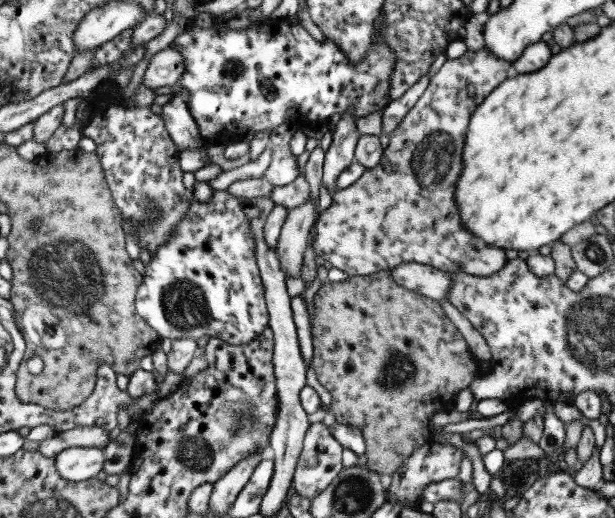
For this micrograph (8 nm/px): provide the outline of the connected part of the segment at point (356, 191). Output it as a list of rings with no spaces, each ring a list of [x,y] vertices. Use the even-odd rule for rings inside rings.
[[[481,47],[477,51],[468,49],[458,59],[447,59],[442,67],[433,77],[431,77],[427,89],[423,95],[417,100],[417,103],[407,112],[404,121],[397,129],[391,131],[389,135],[389,144],[385,147],[382,160],[377,168],[367,168],[365,173],[353,183],[347,185],[343,189],[337,190],[332,197],[331,206],[316,218],[315,222],[315,238],[313,239],[313,251],[319,261],[327,261],[331,267],[345,271],[349,276],[366,276],[372,273],[377,273],[379,270],[393,269],[401,263],[421,263],[426,266],[431,266],[450,274],[463,272],[474,276],[492,276],[505,266],[507,257],[505,249],[493,245],[487,245],[485,241],[477,239],[473,233],[469,233],[469,229],[465,229],[465,225],[461,223],[461,217],[457,213],[457,180],[461,176],[463,170],[463,148],[465,147],[465,136],[467,135],[468,124],[470,123],[471,114],[477,109],[477,106],[495,89],[502,81],[507,79],[507,71],[511,65],[507,61],[497,59],[487,47]]]

